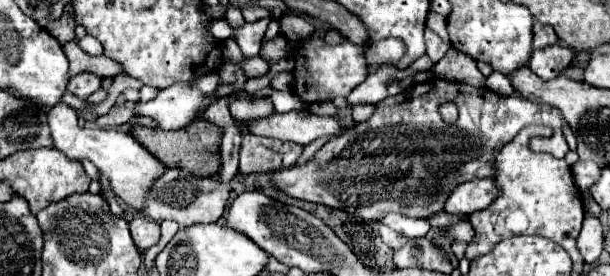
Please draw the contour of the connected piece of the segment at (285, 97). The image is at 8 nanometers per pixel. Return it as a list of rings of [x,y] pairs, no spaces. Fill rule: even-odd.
[[[270,86],[260,89],[253,94],[254,99],[261,97],[273,98],[277,113],[288,113],[293,110],[302,110],[304,104],[293,91],[276,91]]]

